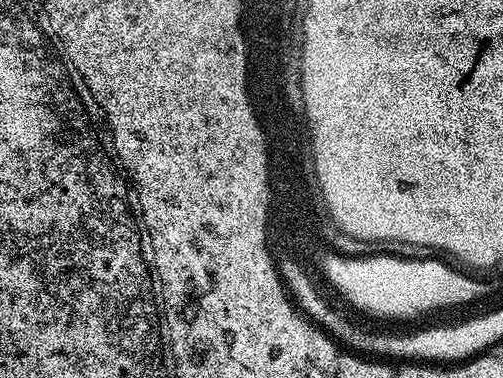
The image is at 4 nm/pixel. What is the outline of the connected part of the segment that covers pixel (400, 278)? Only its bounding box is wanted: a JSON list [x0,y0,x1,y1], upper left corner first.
[320,249,485,321]

